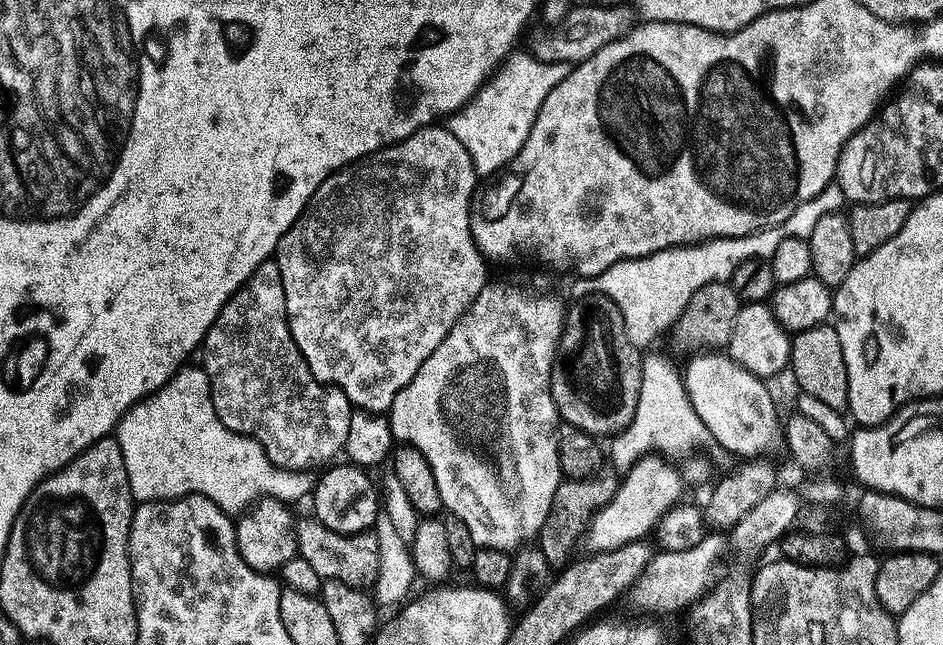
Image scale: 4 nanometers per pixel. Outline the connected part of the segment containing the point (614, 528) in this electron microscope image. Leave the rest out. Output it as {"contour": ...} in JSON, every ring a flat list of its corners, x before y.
{"contour":[[649,454,636,461,617,485,614,498,592,517,582,542,589,553,609,552,630,541,645,539,670,509,683,501,684,478,665,457]]}

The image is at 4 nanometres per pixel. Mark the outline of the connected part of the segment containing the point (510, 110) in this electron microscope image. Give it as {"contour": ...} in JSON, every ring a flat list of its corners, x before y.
{"contour":[[513,51,489,76,475,98,446,120,454,138,466,146,466,154,470,154,480,178,495,177,501,170,507,169,518,150,522,150,542,102,546,102,546,94,550,94,550,90,554,90,554,86,558,86,558,82,562,82,570,71,567,64,547,64,536,60,527,51,520,51]]}

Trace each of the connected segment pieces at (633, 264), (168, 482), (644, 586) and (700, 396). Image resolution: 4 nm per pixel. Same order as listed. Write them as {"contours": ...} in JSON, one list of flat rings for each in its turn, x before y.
{"contours":[[[833,182,827,188,823,188,818,195,810,202,802,202,786,222,782,222,777,228,763,228,760,232,751,232,748,236,722,236,719,240,705,240,698,244,685,244,679,248,667,248,661,252,655,252,649,256,639,256,636,260,623,260,614,266,610,266,602,274,591,278,580,278,575,282,577,293,599,294,609,296,618,306,618,310,624,319,626,326,626,338,638,349,647,349,647,344,652,344,659,338,662,332,667,333,672,325,686,310,690,298,702,286,715,284,717,282,728,282,735,272,735,268,740,263,754,258,770,258,774,254,774,249,781,244,782,238,802,238,808,239,808,235,814,230,815,224,831,212,841,211,845,207,846,201,840,185]],[[181,367,157,392,134,405,114,429,114,439,120,444,122,458,126,462,133,501,167,502,190,495,205,496,207,500,213,500,222,511,240,514,253,502,266,496,285,502,300,500,303,496,305,499,310,492,307,475,304,472,288,472,285,468,276,468,269,462,259,442,222,426,212,405,208,376,203,367,188,367]],[[716,534,705,535,702,542,698,542,698,546,694,546,690,550,678,550,677,552,657,551,653,555,652,561,646,566,646,570,638,578,638,582,634,582,634,586,628,589,626,600,629,600,634,607,637,608,637,613,648,614,644,612,680,612,691,609,692,605,705,595,713,587,716,576,716,563,720,560,720,555,723,554,724,548,720,545,720,540]],[[696,354,691,357,692,360,689,362,688,365,685,366,684,372,682,368,682,383,684,385,685,392,688,393,688,401,692,403,692,409,695,410,698,418,702,420,704,425,706,426,706,430,708,431,709,437,713,441,717,440,718,443,721,444,722,447,725,448,728,452,733,452,734,455,740,456,739,458,760,458,765,455,764,451,767,450,768,447,772,444,772,439,777,439,777,427,776,430,774,428,774,424,776,422,776,404,774,401,772,401,772,396,770,393,768,393,768,388,763,379,759,376,755,376,754,374,750,374,748,371,746,371,744,368,740,368,738,365,732,361,731,356,727,354]]]}

